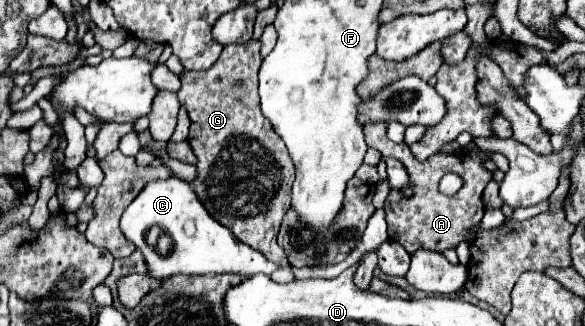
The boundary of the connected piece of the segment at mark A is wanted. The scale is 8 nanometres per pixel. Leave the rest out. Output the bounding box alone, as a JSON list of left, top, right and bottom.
[365,124,492,254]

